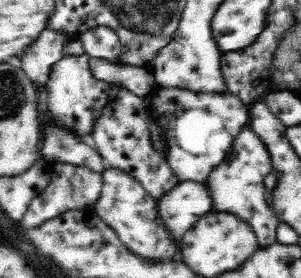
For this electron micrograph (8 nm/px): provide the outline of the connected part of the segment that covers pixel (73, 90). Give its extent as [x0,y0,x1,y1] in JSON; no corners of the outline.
[44,54,117,142]

